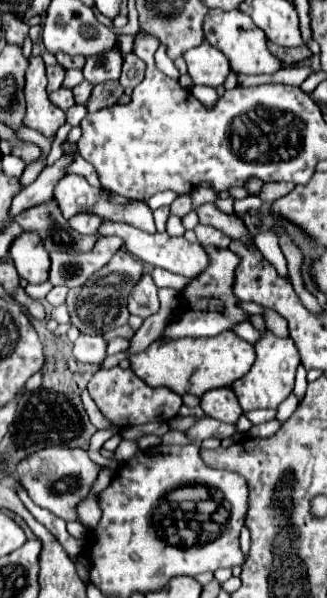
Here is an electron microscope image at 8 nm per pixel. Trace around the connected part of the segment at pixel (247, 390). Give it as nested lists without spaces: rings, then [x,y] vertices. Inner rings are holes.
[[[269,329],[261,333],[261,339],[255,343],[255,353],[257,359],[253,367],[249,369],[243,379],[237,379],[231,389],[235,391],[239,405],[243,411],[253,411],[253,409],[277,409],[283,399],[293,391],[293,381],[295,381],[295,369],[299,365],[299,353],[295,343],[285,337],[275,337]]]

